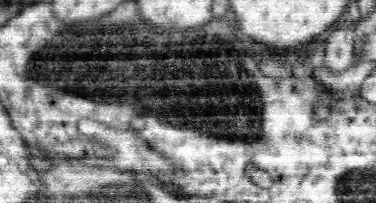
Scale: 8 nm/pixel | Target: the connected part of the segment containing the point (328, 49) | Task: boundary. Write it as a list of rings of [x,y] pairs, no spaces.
[[[339,26],[339,29],[329,33],[329,37],[324,40],[324,63],[331,72],[339,73],[345,71],[355,63],[355,58],[353,58],[355,34],[348,26]]]

